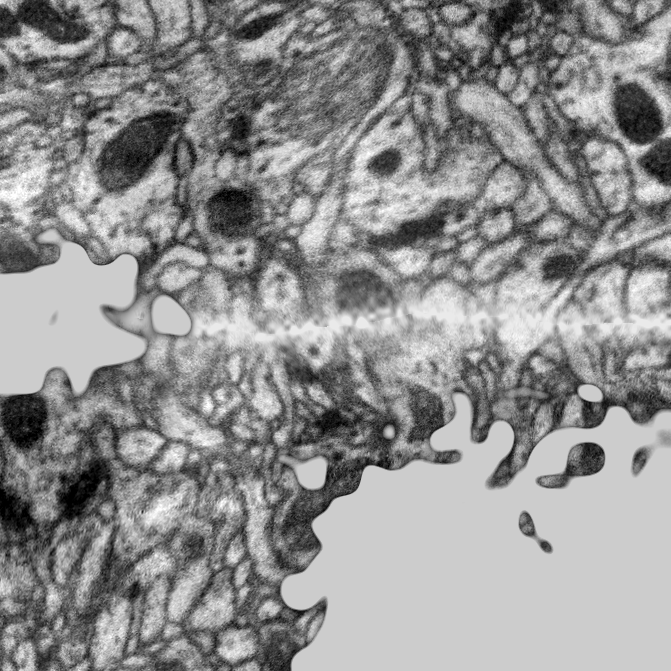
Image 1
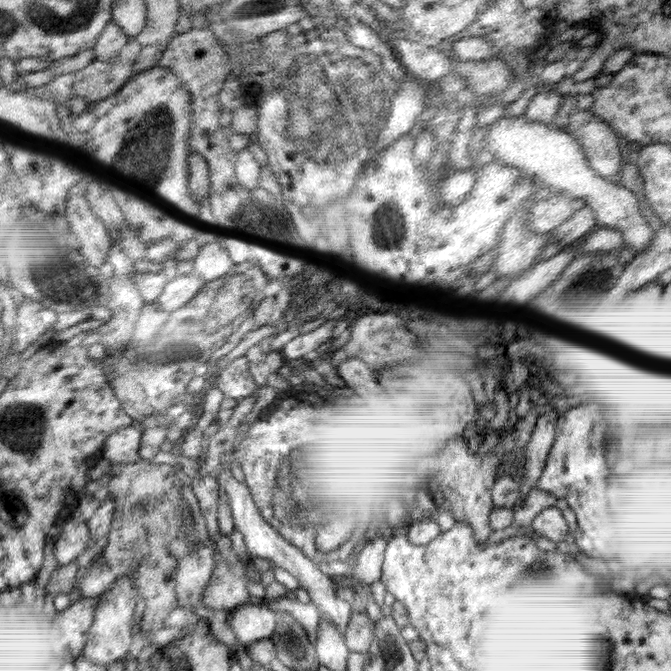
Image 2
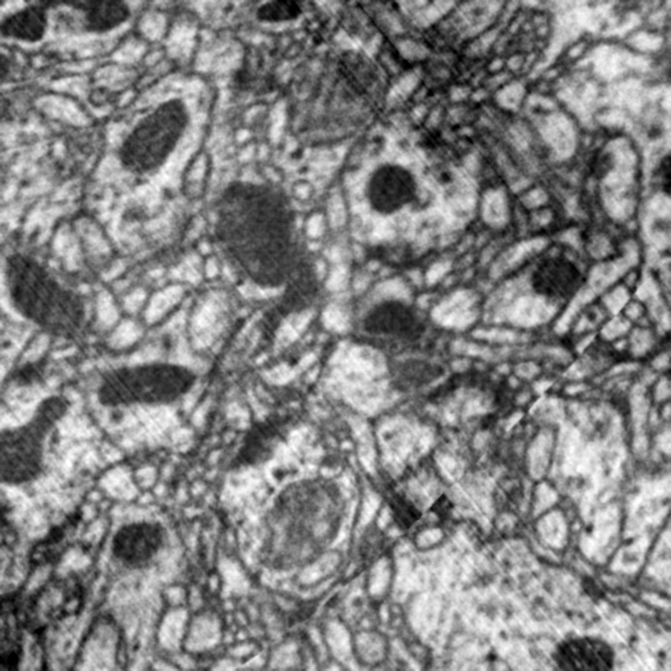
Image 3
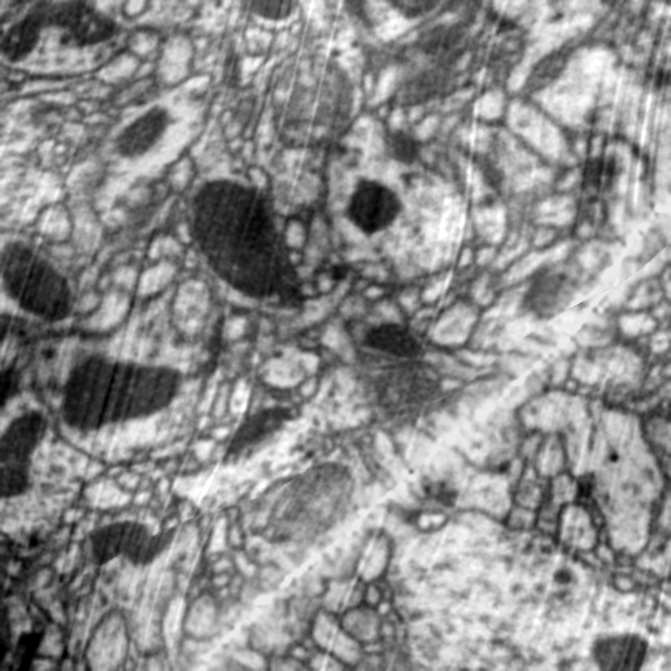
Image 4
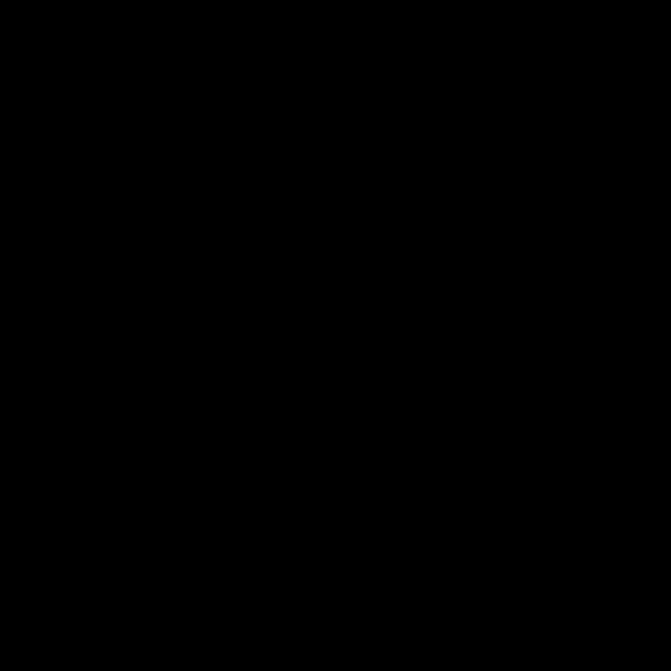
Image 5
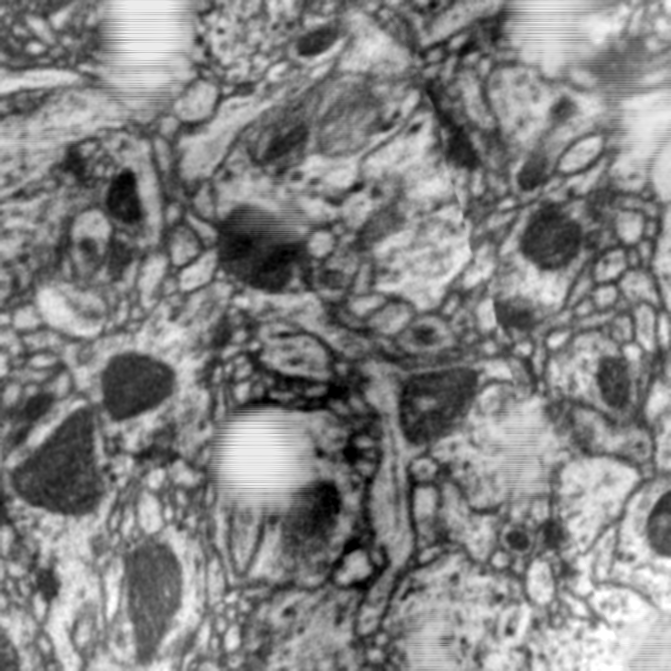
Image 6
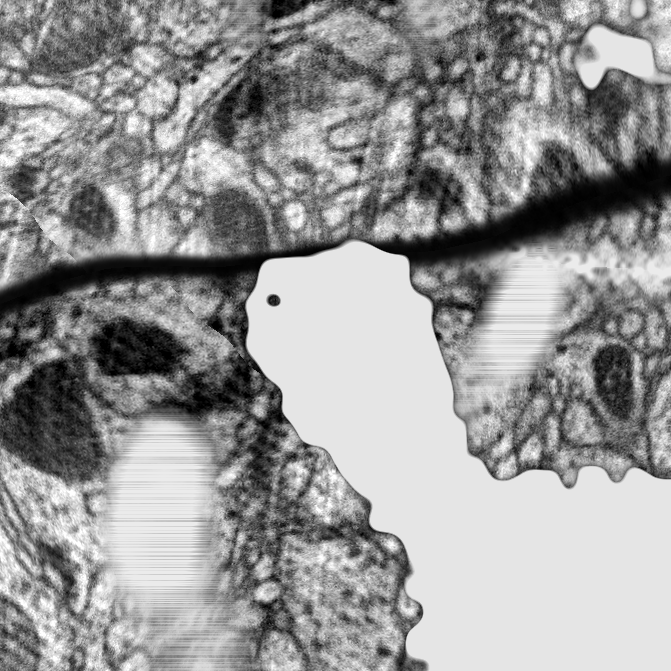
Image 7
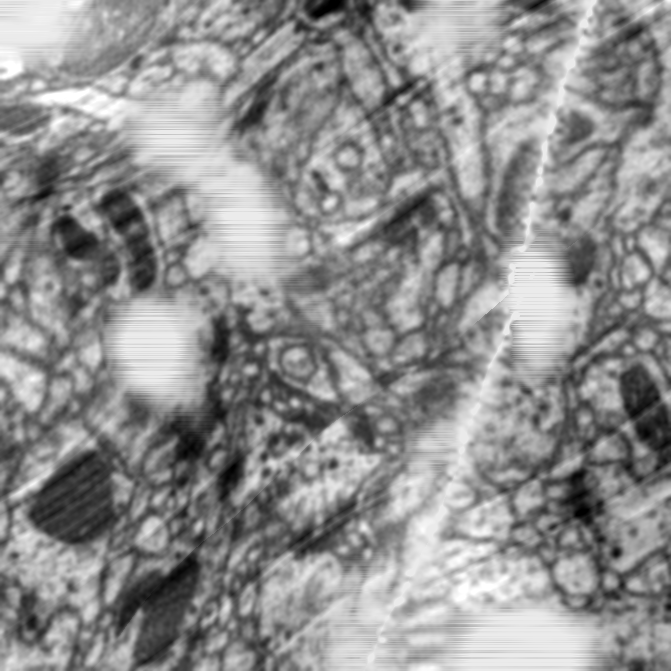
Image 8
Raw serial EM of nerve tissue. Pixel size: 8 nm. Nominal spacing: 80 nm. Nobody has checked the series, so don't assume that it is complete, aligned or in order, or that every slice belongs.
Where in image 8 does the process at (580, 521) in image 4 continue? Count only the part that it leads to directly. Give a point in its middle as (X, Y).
(576, 572)

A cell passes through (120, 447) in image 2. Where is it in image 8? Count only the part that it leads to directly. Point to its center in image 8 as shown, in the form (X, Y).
(152, 536)

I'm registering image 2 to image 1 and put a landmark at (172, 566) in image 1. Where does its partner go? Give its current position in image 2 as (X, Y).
(170, 541)

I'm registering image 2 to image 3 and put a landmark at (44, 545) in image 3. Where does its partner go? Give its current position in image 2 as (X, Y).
(53, 527)

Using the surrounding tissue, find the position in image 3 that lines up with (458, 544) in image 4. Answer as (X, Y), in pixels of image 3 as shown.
(453, 558)

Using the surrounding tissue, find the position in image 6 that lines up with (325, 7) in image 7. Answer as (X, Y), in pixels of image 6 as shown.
(361, 36)

